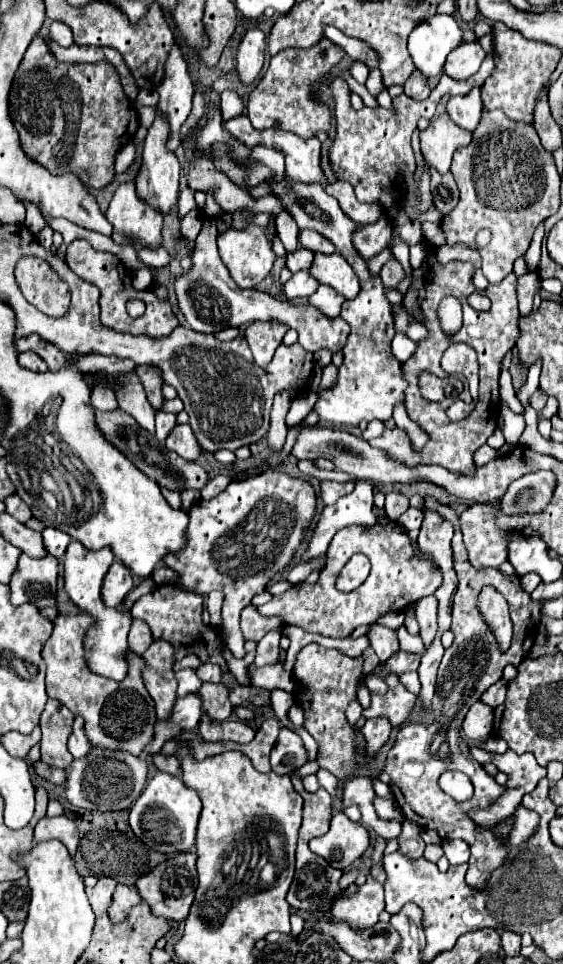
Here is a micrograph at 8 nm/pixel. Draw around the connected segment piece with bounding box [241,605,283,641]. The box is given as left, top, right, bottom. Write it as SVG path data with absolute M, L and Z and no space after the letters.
M249 605L241 611L241 631L243 631L245 639L259 641L265 633L269 633L273 629L281 629L281 627L283 627L283 619L263 617L257 613L257 609L253 605Z

